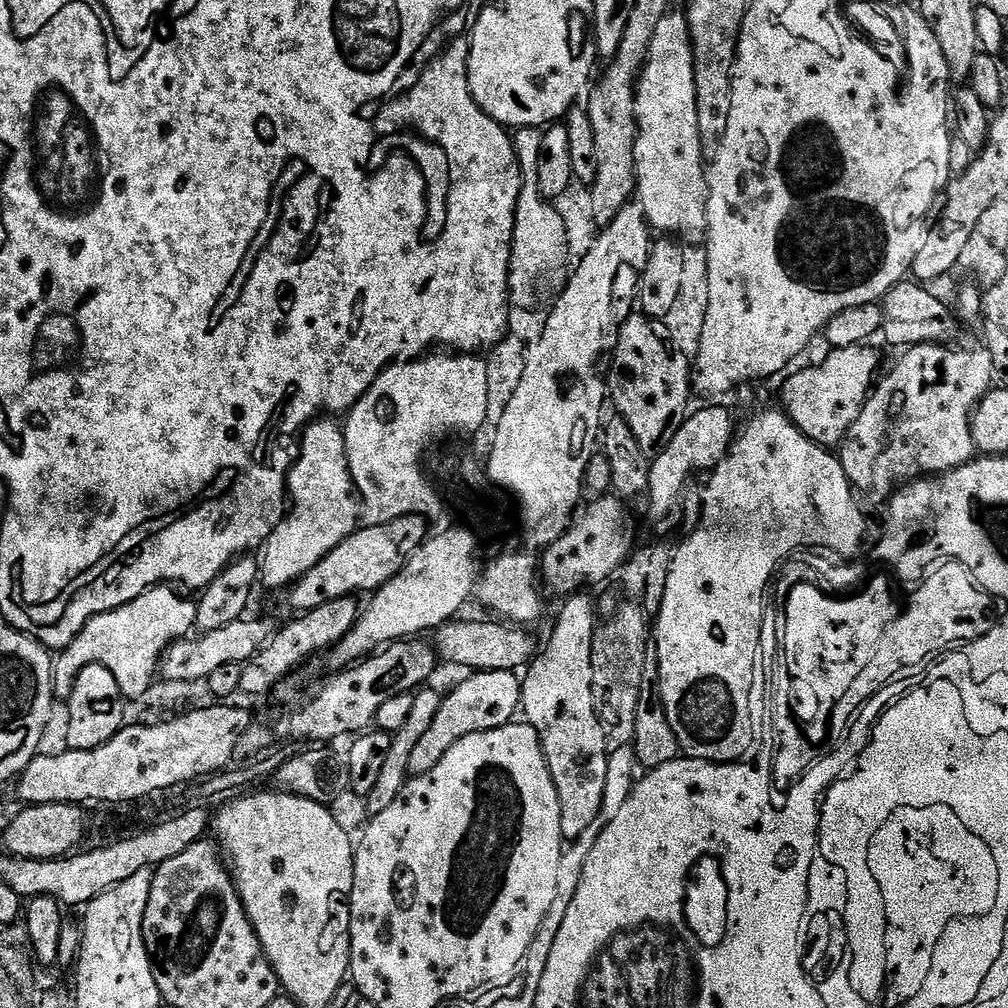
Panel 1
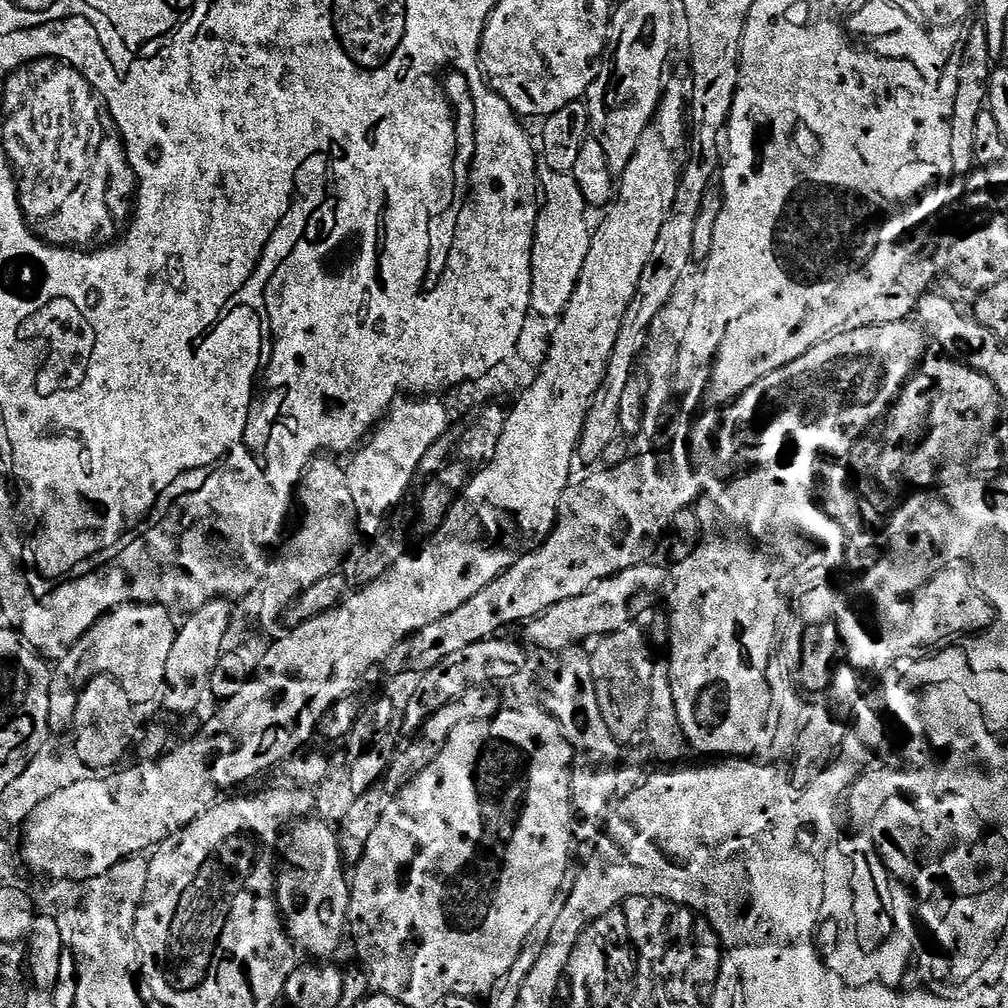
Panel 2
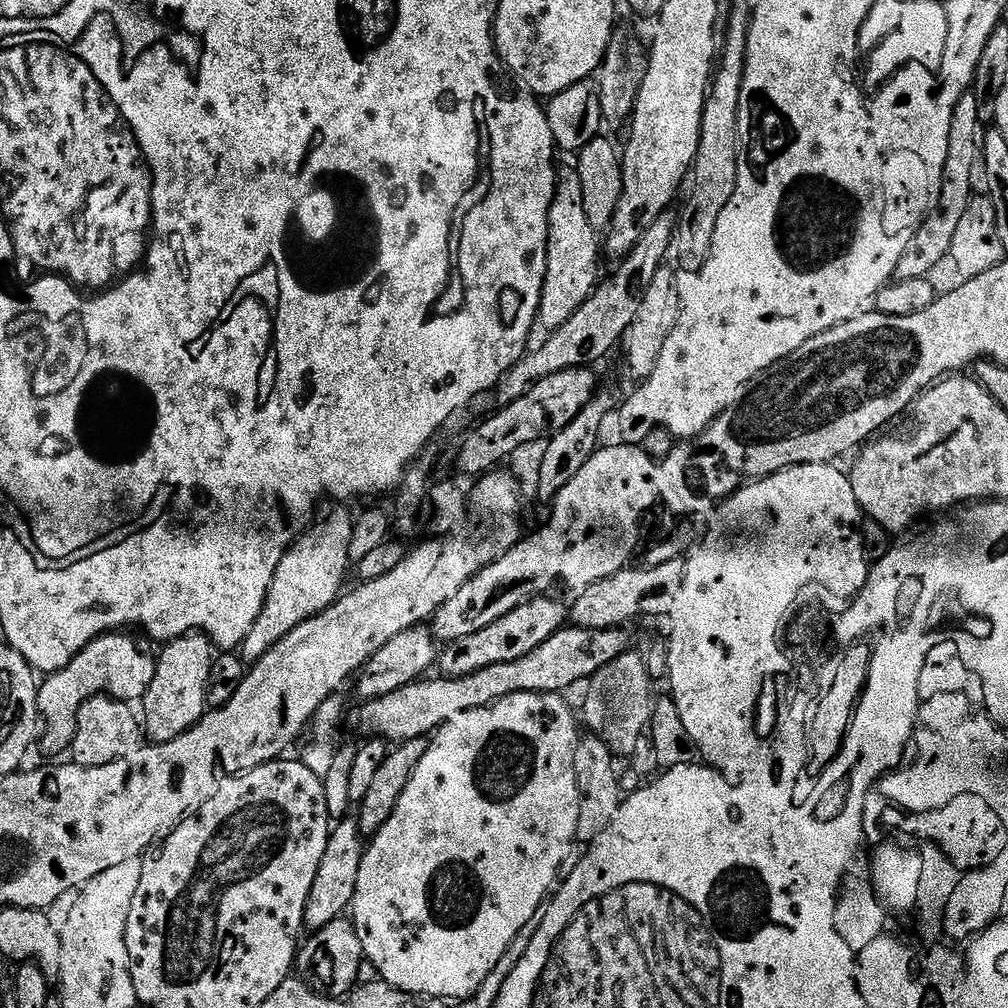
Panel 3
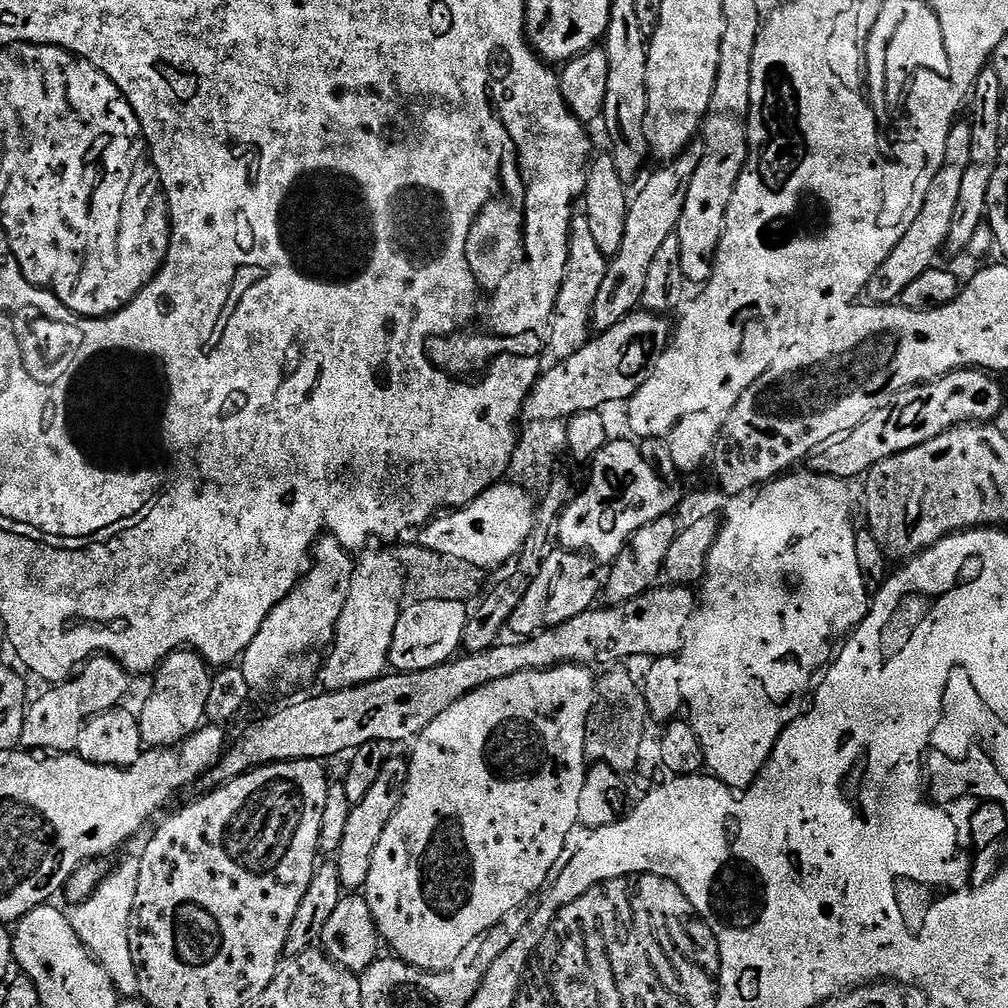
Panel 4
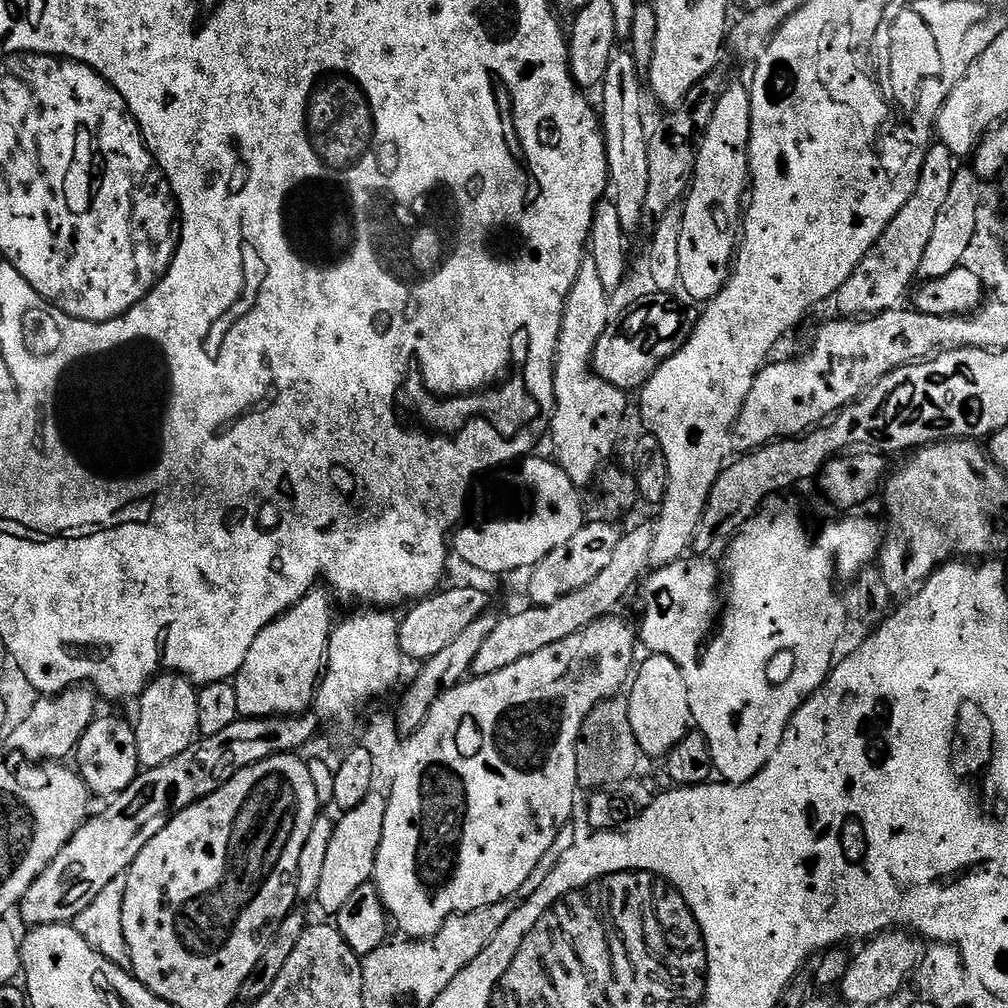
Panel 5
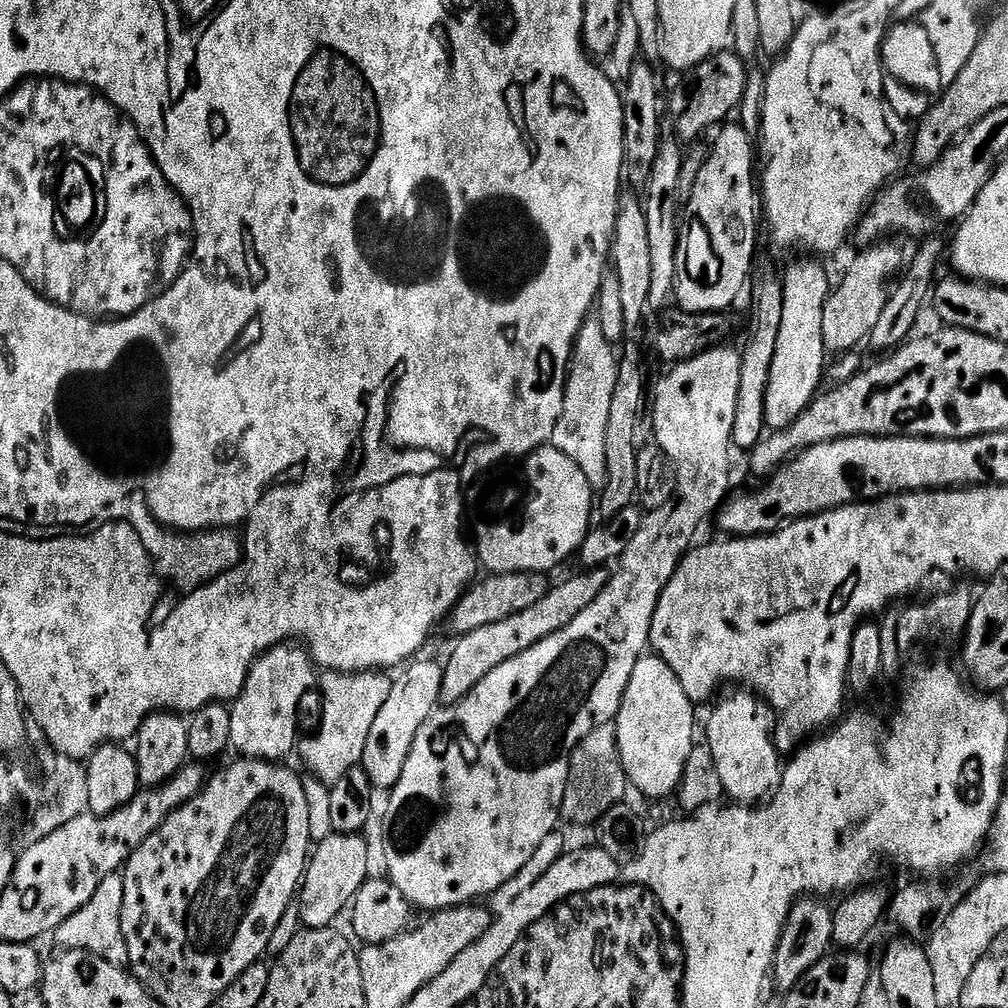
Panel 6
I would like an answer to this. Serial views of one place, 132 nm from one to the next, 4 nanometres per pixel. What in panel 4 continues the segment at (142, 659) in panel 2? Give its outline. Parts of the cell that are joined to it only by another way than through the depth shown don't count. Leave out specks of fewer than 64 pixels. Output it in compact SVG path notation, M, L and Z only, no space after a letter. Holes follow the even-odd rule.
M97 654L91 660L85 660L68 679L49 687L52 688L49 692L42 693L33 704L31 701L27 705L19 747L44 754L75 753L84 722L117 707L128 692L128 680L129 673L111 656Z

